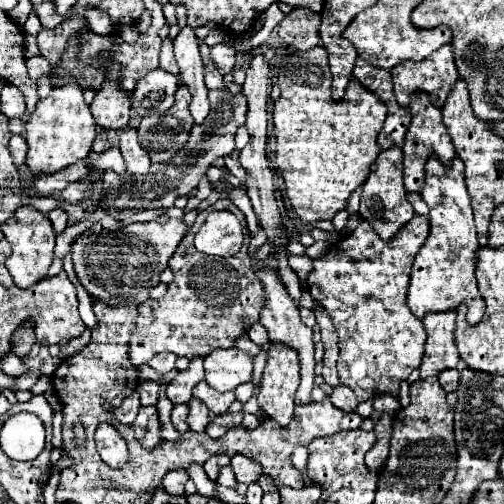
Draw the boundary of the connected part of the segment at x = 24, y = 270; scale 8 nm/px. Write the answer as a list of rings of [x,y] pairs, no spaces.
[[[25,205],[25,207],[17,209],[15,215],[7,223],[1,225],[1,229],[3,229],[5,239],[13,247],[13,253],[7,259],[7,269],[13,275],[15,285],[25,289],[25,287],[31,287],[33,283],[41,281],[49,271],[49,265],[53,261],[53,247],[55,247],[55,231],[53,231],[53,225],[47,219],[47,215],[43,215],[41,211],[37,211],[31,205]]]

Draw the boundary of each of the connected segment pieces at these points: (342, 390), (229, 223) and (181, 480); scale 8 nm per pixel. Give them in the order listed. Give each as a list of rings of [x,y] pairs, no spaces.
[[[337,385],[335,389],[333,389],[333,393],[331,393],[331,403],[335,405],[335,407],[339,407],[339,409],[343,409],[343,411],[355,411],[355,407],[357,407],[357,397],[355,397],[355,393],[349,389],[349,387],[345,387],[345,385]]]
[[[211,211],[195,235],[195,247],[197,251],[205,251],[205,255],[209,253],[217,257],[229,257],[235,255],[241,245],[241,225],[231,211]]]
[[[175,469],[175,471],[169,471],[169,473],[163,477],[163,487],[167,487],[167,493],[171,493],[171,495],[181,495],[187,481],[189,481],[187,471]]]

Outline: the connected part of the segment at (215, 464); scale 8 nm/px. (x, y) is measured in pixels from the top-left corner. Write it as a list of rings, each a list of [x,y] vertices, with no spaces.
[[[217,453],[217,455],[211,455],[211,457],[205,461],[203,469],[205,469],[205,473],[209,475],[209,479],[211,479],[211,481],[215,481],[215,479],[217,479],[219,469],[221,469],[223,465],[227,465],[229,461],[231,461],[231,457],[229,457],[227,453]]]

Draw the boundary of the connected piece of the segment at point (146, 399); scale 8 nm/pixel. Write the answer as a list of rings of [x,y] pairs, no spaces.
[[[141,381],[137,385],[137,393],[141,395],[141,405],[155,405],[159,397],[159,389],[155,381]]]

